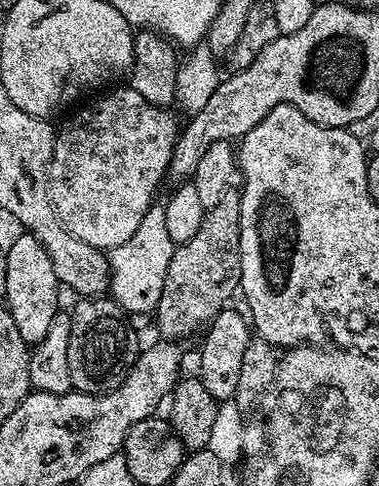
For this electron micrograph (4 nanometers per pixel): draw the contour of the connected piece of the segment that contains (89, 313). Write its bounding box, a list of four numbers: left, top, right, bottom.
[69,295,141,396]

